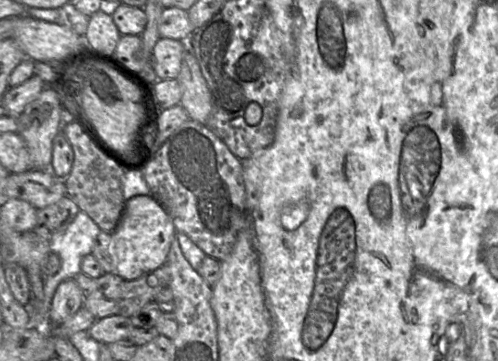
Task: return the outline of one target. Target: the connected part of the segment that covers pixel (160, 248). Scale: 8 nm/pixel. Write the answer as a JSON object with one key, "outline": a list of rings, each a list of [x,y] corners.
{"outline":[[[151,195],[126,200],[121,220],[111,233],[116,274],[123,280],[135,280],[160,268],[167,260],[176,233],[171,217]]]}

